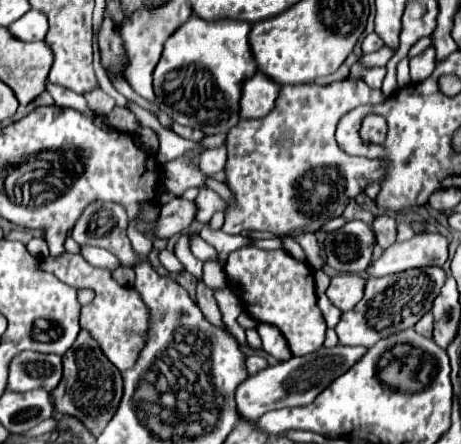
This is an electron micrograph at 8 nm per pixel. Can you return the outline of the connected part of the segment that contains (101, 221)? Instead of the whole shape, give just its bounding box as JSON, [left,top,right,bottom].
[70,200,142,268]

